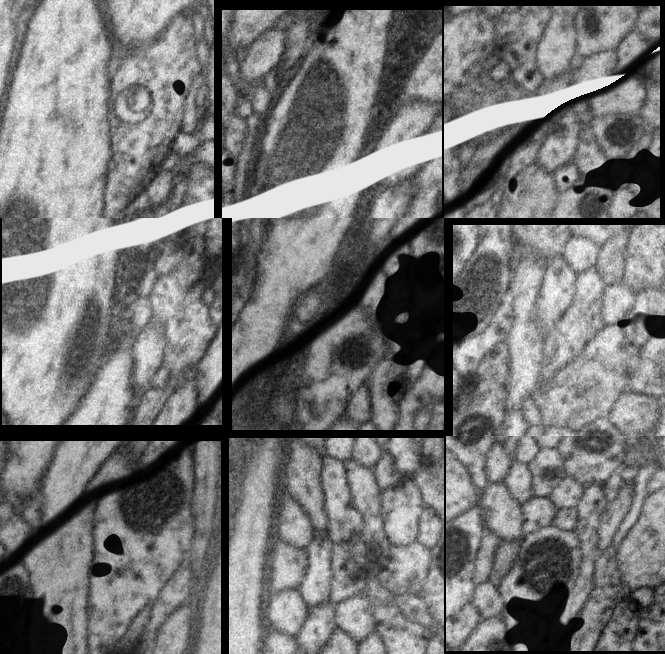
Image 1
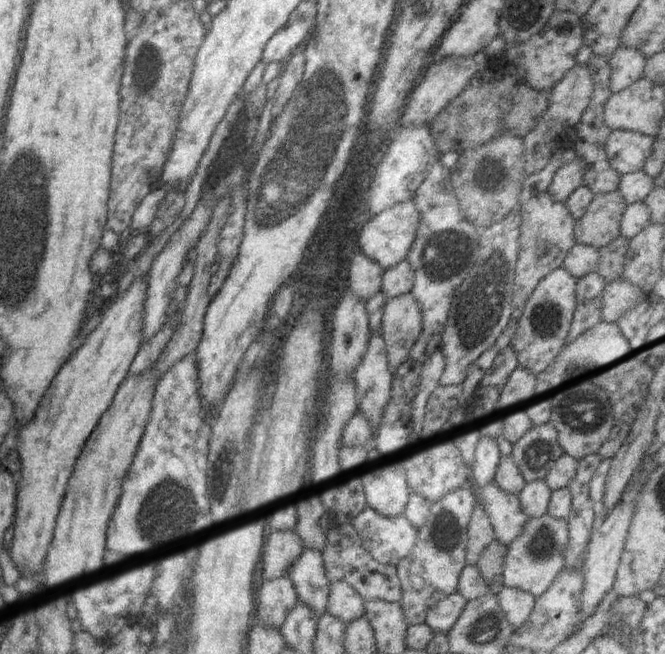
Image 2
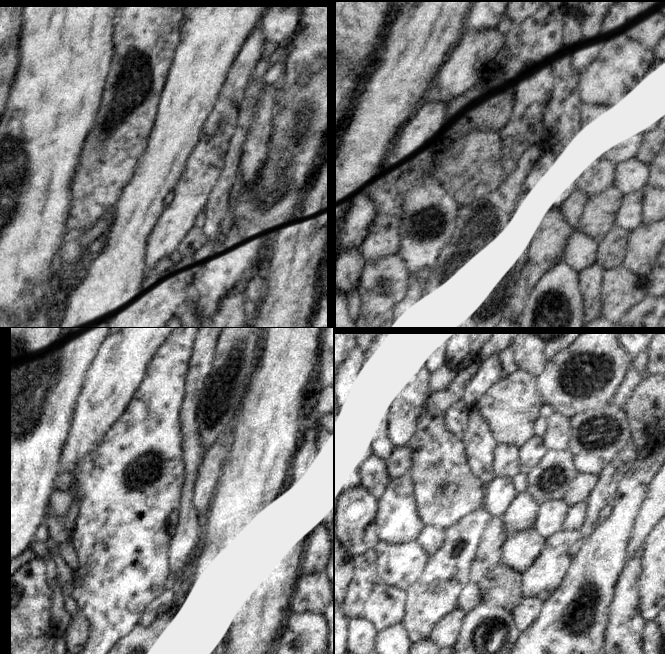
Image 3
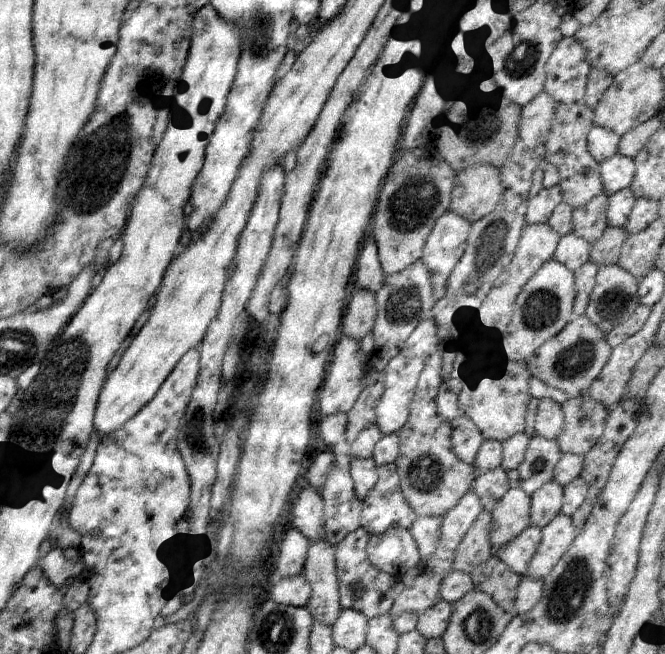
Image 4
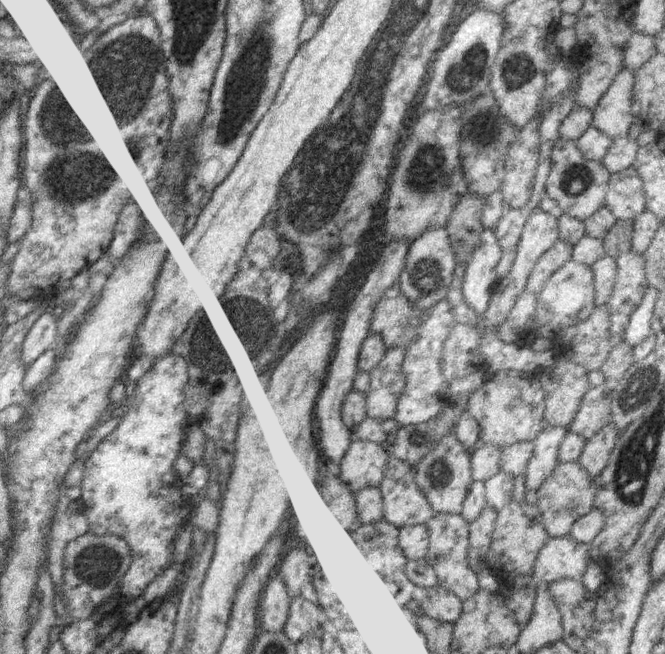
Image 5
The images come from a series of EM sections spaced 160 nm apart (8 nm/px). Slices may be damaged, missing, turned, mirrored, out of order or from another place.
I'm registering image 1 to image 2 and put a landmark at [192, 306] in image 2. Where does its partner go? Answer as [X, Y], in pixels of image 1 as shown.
[203, 313]

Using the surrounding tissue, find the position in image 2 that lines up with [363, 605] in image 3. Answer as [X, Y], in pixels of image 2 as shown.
[347, 580]

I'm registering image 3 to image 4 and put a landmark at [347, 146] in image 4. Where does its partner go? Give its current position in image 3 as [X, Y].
[343, 146]

